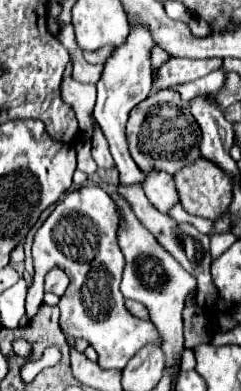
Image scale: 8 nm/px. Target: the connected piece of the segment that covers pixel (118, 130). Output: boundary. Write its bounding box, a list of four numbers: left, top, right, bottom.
[95,27,153,183]

